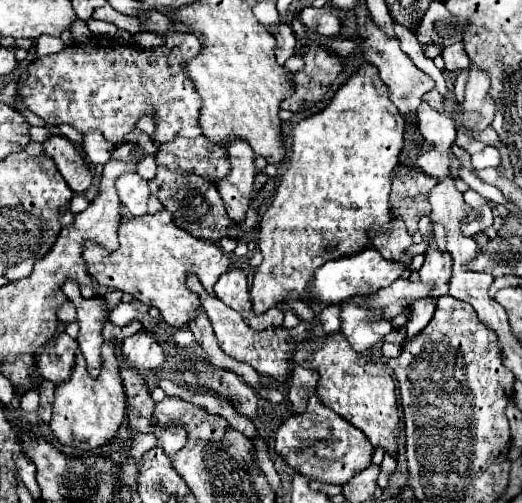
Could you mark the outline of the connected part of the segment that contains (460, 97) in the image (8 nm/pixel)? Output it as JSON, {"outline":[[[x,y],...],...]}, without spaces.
{"outline":[[[469,68],[460,71],[455,82],[454,94],[460,104],[464,101],[464,90],[468,77]]]}

